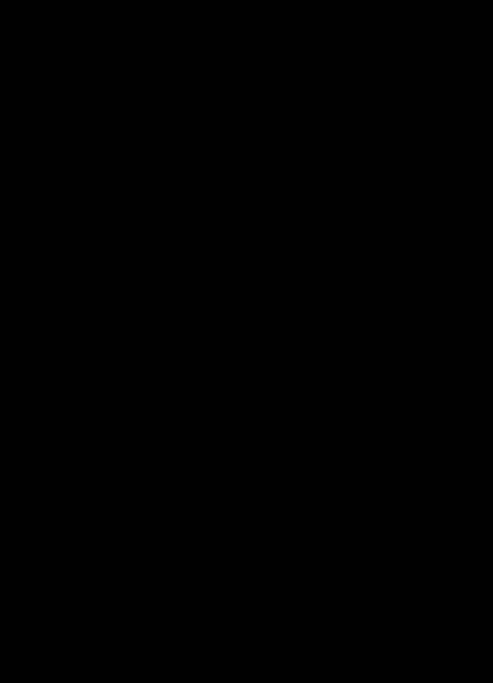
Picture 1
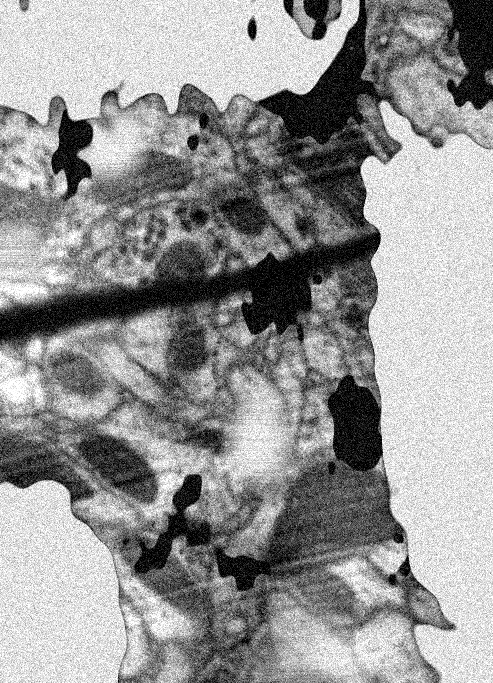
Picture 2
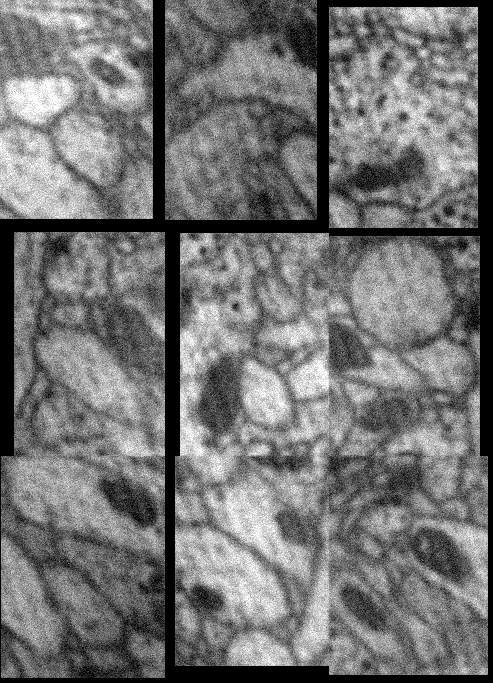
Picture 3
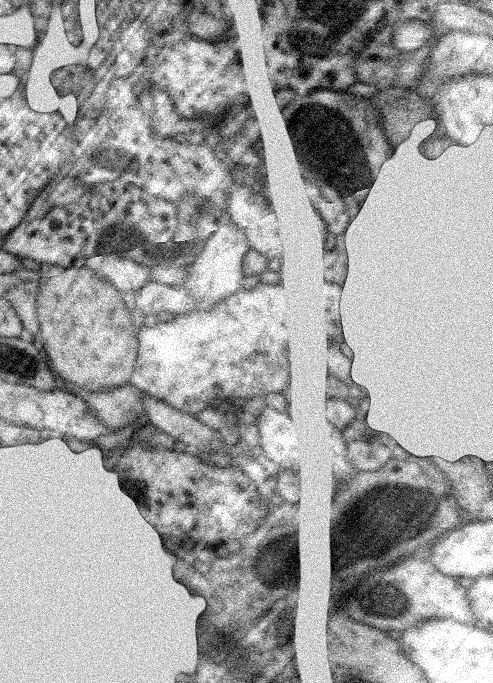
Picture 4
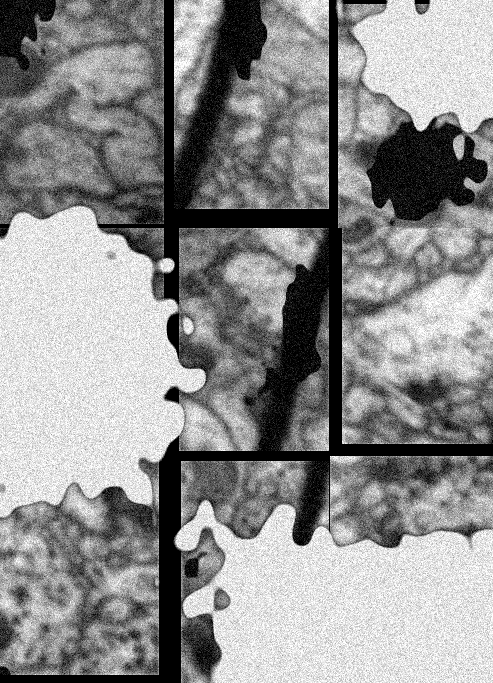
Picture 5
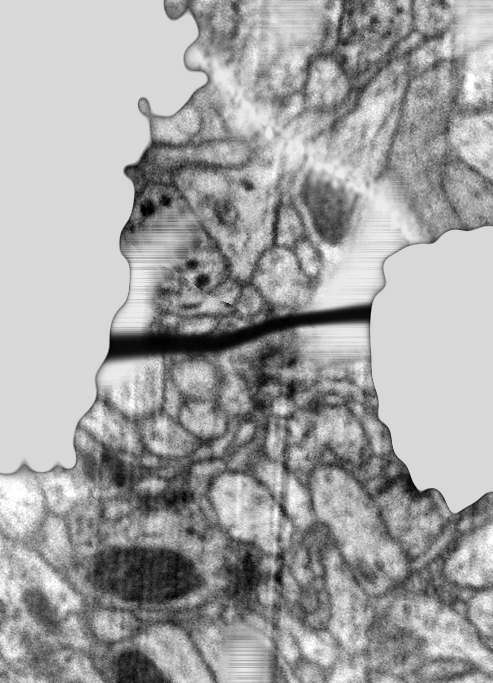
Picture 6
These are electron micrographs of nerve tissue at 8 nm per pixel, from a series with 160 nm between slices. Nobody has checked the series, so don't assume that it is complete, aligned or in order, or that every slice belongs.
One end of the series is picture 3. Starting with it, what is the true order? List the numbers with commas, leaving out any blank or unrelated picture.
3, 2, 4, 5, 6

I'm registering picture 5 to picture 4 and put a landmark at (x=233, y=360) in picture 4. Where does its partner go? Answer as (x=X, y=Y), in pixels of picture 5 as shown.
(x=420, y=347)

